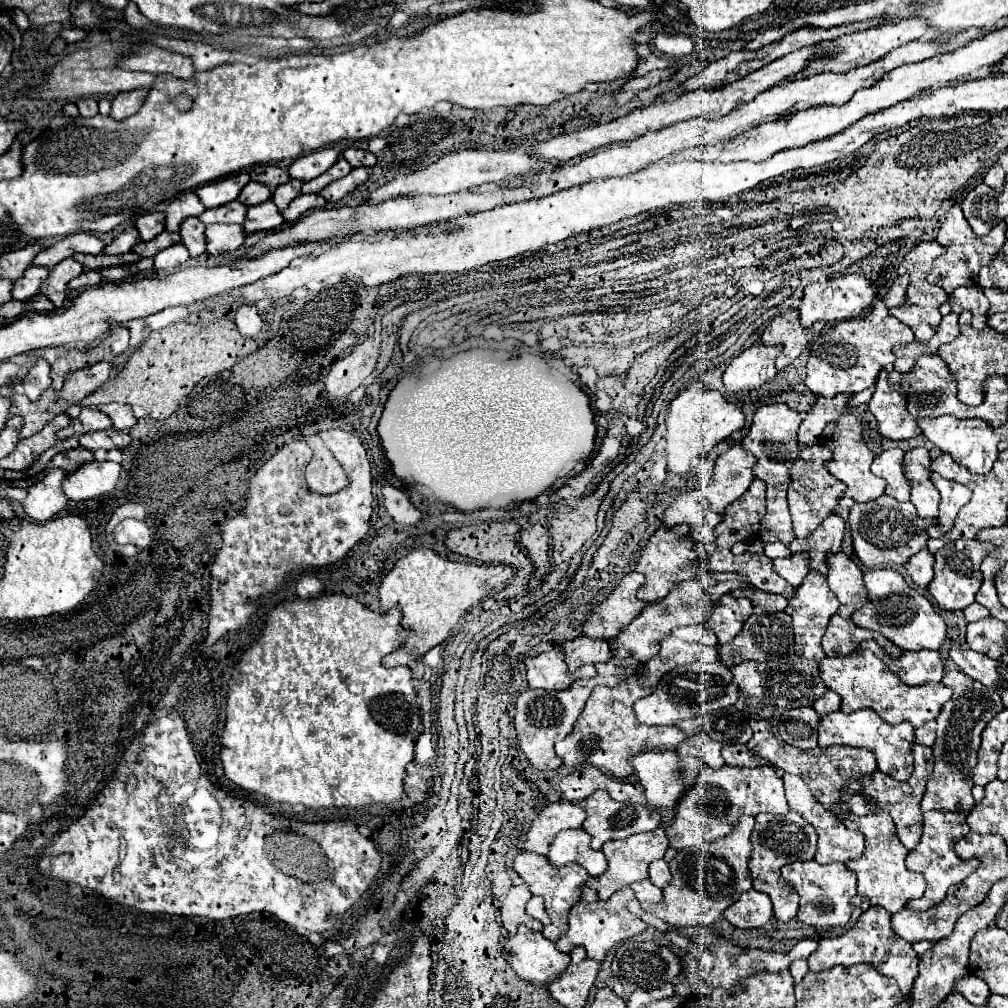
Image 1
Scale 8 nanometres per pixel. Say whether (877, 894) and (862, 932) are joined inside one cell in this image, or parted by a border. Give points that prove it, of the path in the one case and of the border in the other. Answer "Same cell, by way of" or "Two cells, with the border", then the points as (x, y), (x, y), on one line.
Two cells, with the border (863, 911), (866, 911), (867, 909), (870, 909), (874, 906), (879, 906), (883, 907), (884, 910), (887, 910), (890, 914), (892, 914)

